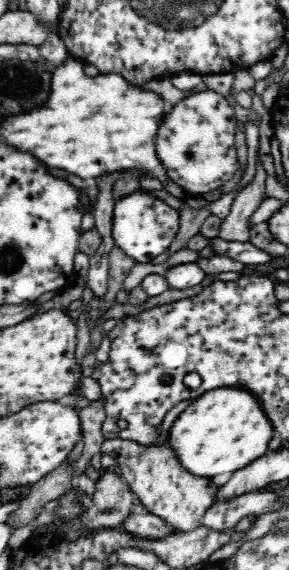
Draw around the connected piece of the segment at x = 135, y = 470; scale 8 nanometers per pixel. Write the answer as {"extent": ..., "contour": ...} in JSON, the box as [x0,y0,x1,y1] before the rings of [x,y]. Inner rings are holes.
{"extent":[100,439,220,533],"contour":[[[106,439],[102,443],[100,451],[115,459],[119,471],[121,471],[120,476],[129,484],[134,495],[140,499],[140,509],[165,520],[173,528],[173,533],[188,532],[201,526],[205,510],[215,503],[215,495],[217,495],[220,485],[213,482],[214,478],[196,476],[187,472],[179,463],[175,450],[166,441],[162,444],[140,444],[129,439]]]}

